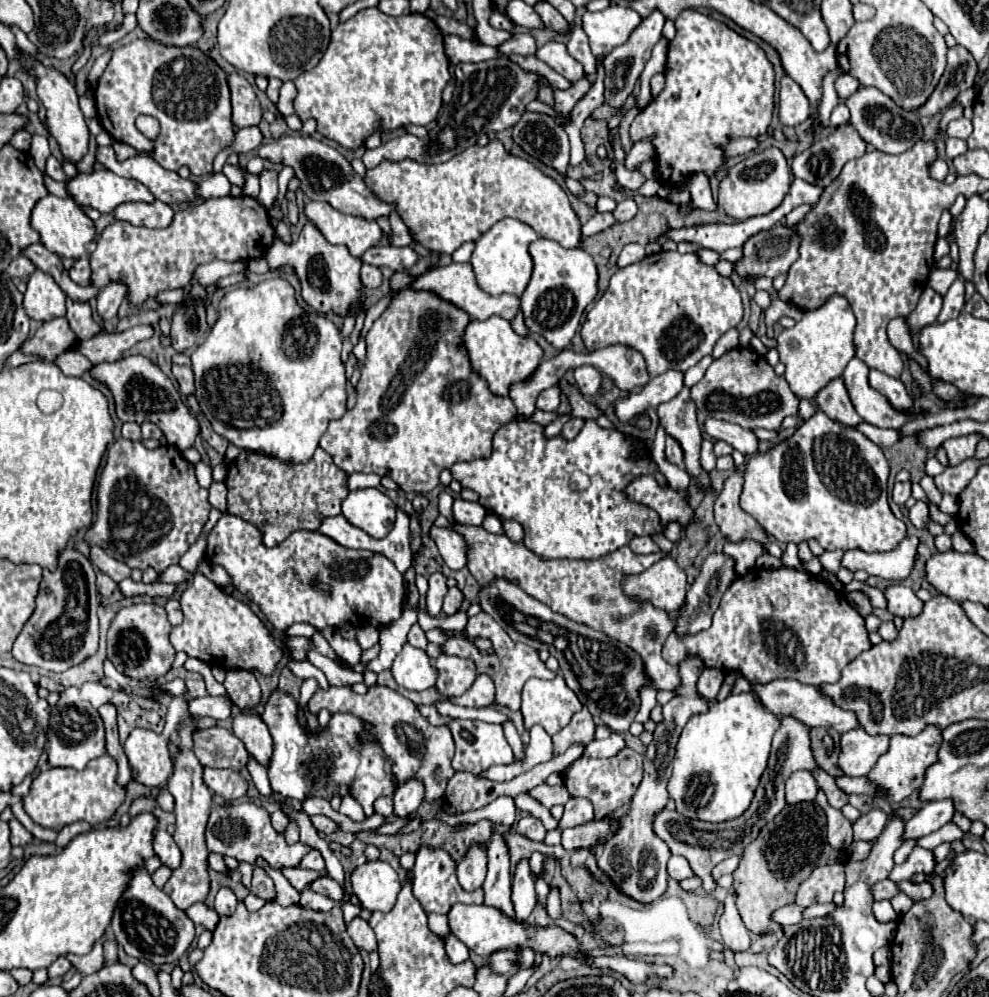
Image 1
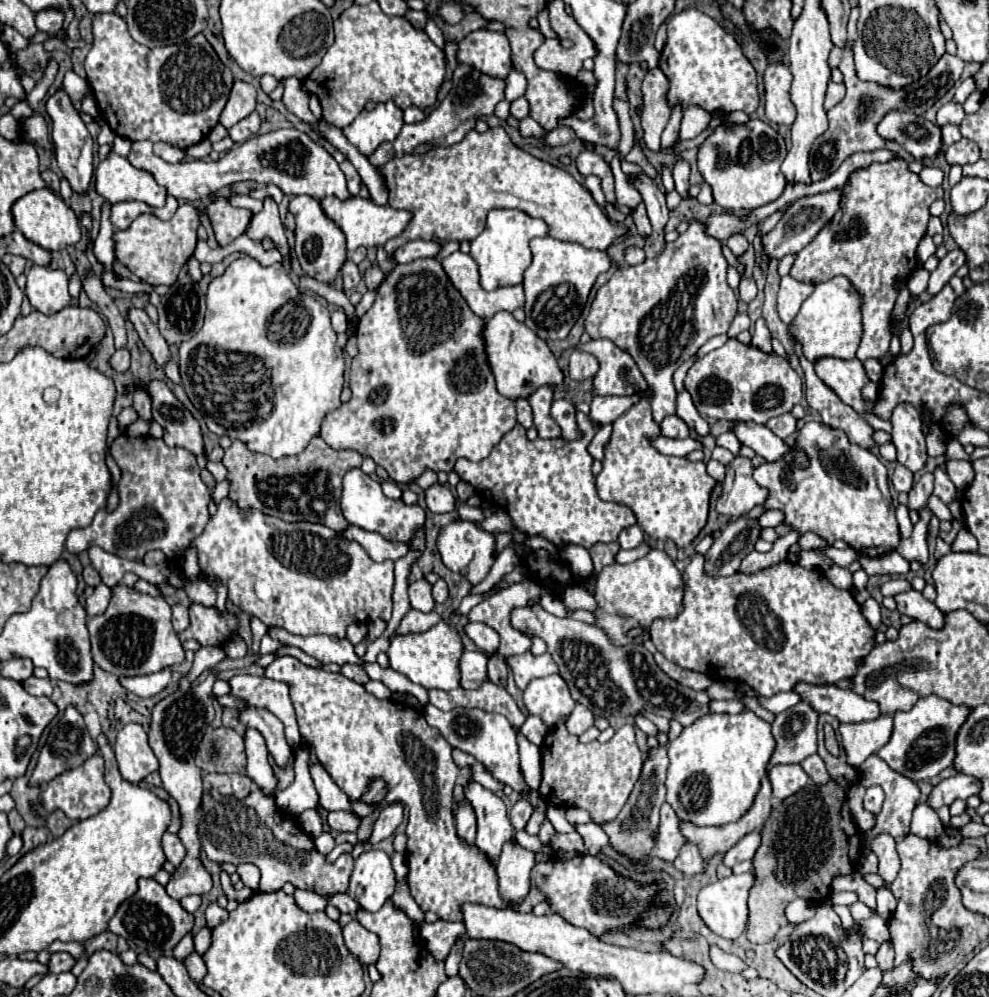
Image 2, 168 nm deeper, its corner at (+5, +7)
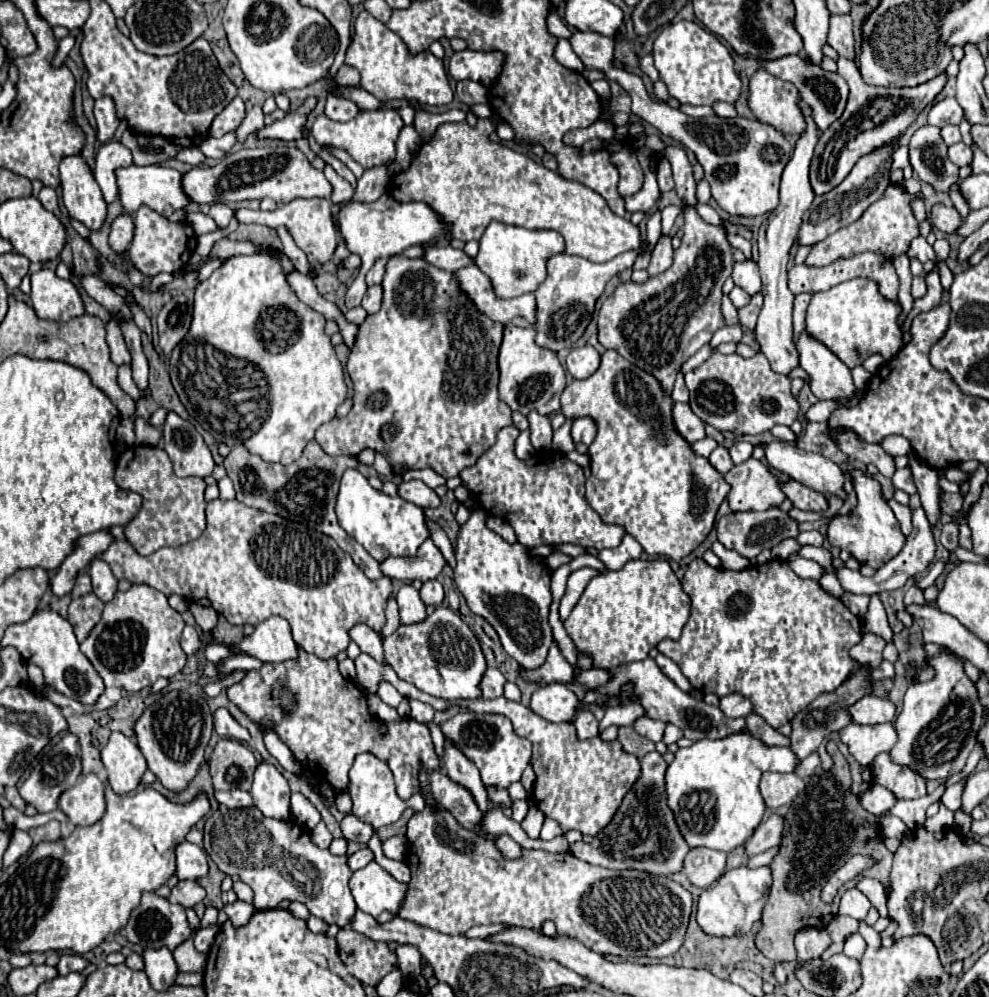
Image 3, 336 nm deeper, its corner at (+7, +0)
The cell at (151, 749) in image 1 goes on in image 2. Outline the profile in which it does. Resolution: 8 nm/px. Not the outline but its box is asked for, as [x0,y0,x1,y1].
[114,724,158,784]

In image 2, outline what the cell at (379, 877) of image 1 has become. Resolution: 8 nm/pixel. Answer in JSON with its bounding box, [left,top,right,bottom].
[348,850,394,912]

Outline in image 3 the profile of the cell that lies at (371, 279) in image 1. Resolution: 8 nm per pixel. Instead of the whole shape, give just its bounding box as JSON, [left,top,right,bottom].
[362,285,382,313]

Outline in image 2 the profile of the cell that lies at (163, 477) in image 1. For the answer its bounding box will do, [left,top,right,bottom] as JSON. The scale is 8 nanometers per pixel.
[66,434,210,560]

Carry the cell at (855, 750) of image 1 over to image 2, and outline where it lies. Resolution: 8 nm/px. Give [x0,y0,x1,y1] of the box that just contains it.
[840,716,892,766]

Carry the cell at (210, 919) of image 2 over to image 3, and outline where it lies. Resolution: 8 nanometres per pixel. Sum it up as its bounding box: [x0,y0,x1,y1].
[194,925,220,953]

